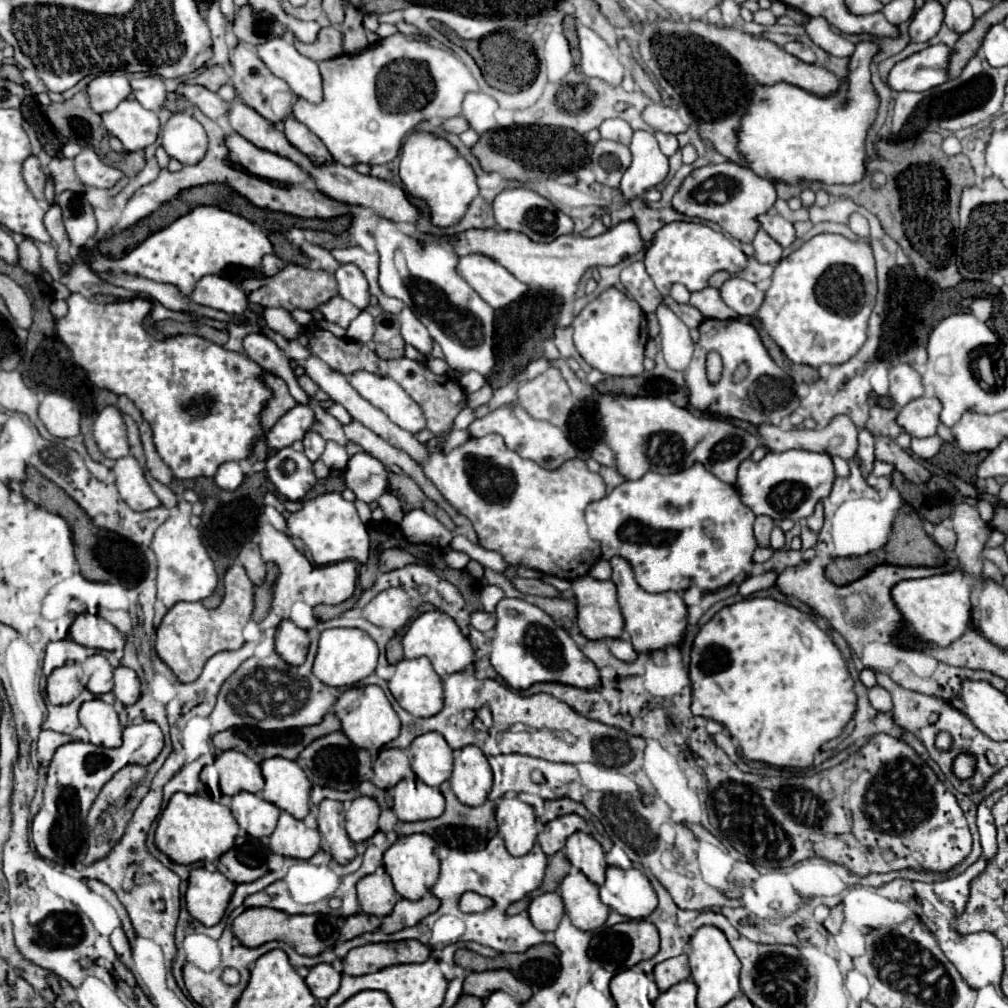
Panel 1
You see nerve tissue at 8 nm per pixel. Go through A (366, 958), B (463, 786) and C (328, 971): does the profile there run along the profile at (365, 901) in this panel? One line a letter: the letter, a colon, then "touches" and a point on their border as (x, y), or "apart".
A: apart
B: apart
C: apart

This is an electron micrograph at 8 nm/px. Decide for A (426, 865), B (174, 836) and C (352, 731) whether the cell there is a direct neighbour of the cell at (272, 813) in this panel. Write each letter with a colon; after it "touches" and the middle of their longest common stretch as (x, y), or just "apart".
A: apart
B: touches (235, 820)
C: apart

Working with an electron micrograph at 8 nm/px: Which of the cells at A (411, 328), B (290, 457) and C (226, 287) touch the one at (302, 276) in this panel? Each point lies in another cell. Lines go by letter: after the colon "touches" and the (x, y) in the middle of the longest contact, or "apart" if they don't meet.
A: apart
B: apart
C: touches (243, 291)

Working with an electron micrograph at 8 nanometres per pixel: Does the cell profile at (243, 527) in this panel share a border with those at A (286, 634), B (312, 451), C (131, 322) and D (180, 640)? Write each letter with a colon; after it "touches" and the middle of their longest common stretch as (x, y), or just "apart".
A: apart
B: apart
C: touches (192, 478)
D: touches (222, 593)

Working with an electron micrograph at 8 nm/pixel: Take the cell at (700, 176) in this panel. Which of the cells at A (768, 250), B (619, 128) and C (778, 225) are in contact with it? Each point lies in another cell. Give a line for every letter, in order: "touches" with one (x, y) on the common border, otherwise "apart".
A: touches (755, 235)
B: apart
C: touches (761, 215)

